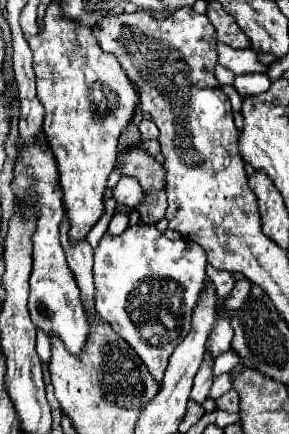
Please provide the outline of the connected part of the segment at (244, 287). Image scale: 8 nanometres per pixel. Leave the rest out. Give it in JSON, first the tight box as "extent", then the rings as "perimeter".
{"extent":[226,279,252,309],"perimeter":[[[248,279],[236,281],[236,285],[234,285],[232,293],[230,293],[230,299],[226,299],[226,305],[228,305],[230,309],[242,307],[242,303],[250,297],[250,287],[252,287],[252,283],[250,283]]]}

